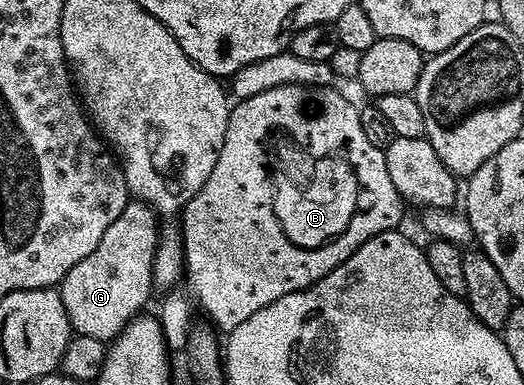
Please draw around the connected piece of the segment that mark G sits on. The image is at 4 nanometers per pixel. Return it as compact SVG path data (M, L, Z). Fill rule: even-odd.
M131 200L119 212L119 217L103 232L95 252L91 256L79 260L71 272L59 284L63 308L67 312L67 320L73 325L74 334L83 336L95 336L95 340L109 344L113 342L126 325L146 308L149 297L155 293L153 285L153 261L157 251L157 239L159 237L159 215L156 210L150 208L145 202Z

